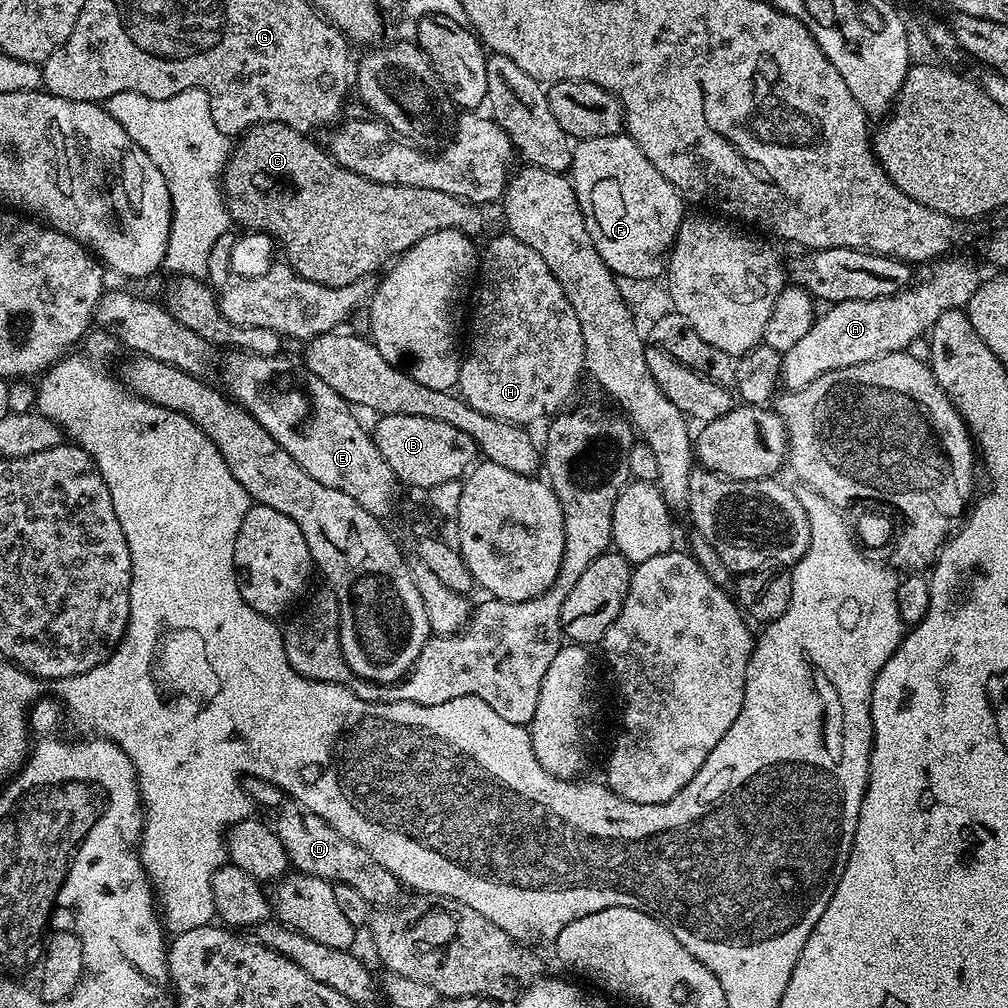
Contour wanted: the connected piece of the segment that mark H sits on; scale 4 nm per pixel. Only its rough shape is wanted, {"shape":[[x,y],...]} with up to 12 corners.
{"shape":[[526,242],[478,264],[458,395],[532,426],[585,371],[582,326]]}

